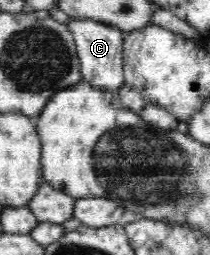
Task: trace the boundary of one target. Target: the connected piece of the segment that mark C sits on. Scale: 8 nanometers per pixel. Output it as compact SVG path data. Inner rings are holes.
M70 18L66 25L73 33L83 81L98 89L118 92L125 84L123 73L124 34L119 28L112 27L110 24L102 24L90 19Z

